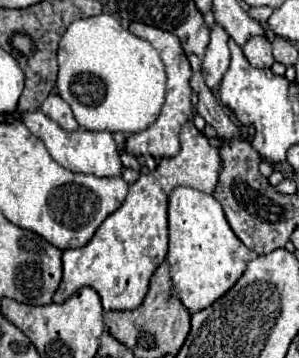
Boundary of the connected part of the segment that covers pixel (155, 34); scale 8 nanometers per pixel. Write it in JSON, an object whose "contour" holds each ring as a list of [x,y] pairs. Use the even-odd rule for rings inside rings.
{"contour":[[[132,22],[130,24],[130,32],[136,34],[138,38],[144,38],[148,40],[158,52],[160,52],[160,58],[162,62],[166,64],[166,74],[168,74],[168,82],[166,82],[166,102],[162,106],[162,112],[158,116],[158,120],[146,128],[144,132],[138,132],[138,134],[132,134],[128,140],[126,140],[126,152],[130,152],[132,156],[144,156],[144,154],[150,154],[152,158],[172,158],[180,152],[180,130],[182,126],[190,120],[192,116],[192,102],[190,102],[190,94],[192,94],[192,88],[190,88],[190,78],[192,78],[192,68],[188,64],[188,58],[180,46],[180,40],[166,32],[166,30],[160,30],[160,28],[154,28],[154,26],[146,26],[146,24],[140,24],[140,22]]]}

